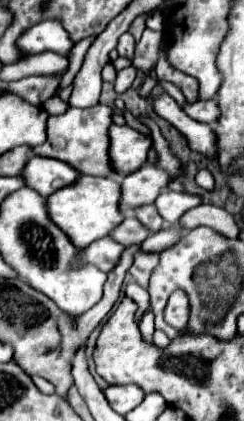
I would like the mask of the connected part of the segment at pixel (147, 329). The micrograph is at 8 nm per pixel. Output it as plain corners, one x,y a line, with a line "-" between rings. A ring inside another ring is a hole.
152,311
144,313
142,321
140,321
140,331
144,335
146,341
152,341
152,333
154,333
154,317
152,317

